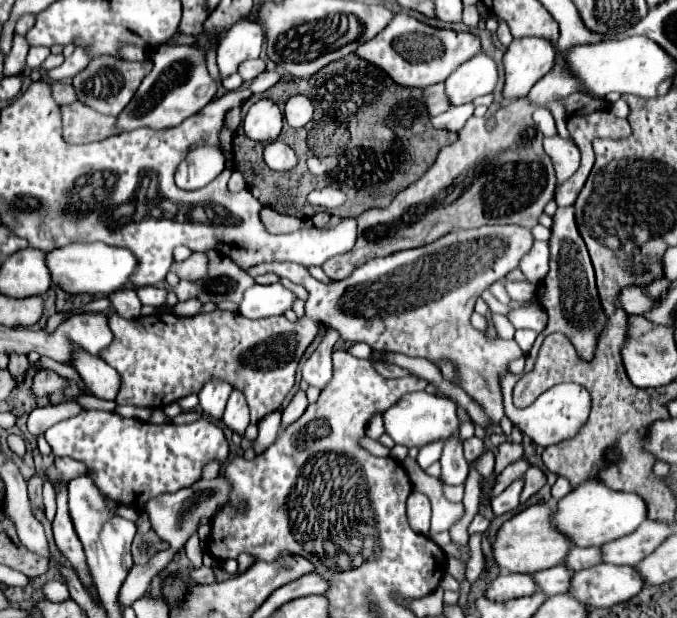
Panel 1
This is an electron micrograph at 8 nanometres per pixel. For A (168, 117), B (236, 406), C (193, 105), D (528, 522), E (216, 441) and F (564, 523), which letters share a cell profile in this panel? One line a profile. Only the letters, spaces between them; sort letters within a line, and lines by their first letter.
A C
B
D
E
F

